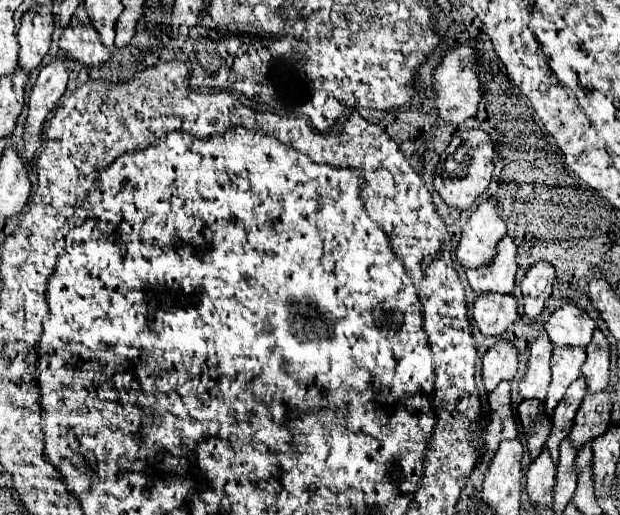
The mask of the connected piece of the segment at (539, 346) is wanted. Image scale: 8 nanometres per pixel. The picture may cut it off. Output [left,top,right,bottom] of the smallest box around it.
[518,331,552,401]

